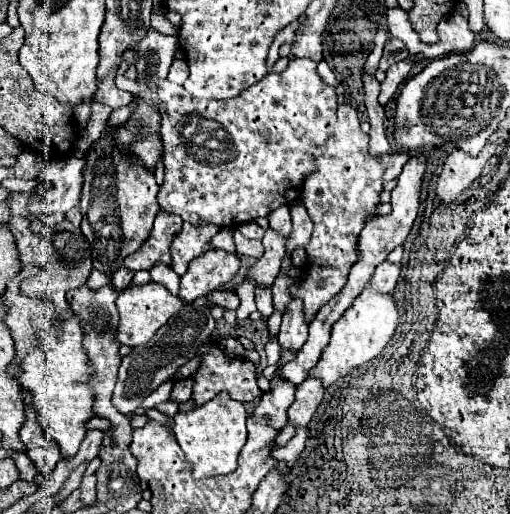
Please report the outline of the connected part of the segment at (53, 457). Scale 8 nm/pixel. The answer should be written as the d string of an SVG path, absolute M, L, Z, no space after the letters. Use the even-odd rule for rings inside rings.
M21 389L23 395L23 411L25 411L25 423L19 431L21 441L27 447L29 459L35 463L35 467L43 475L51 475L57 461L61 459L61 451L55 447L55 441L51 441L47 435L43 435L43 427L39 427L39 419L35 419L35 407L31 407L31 395Z

